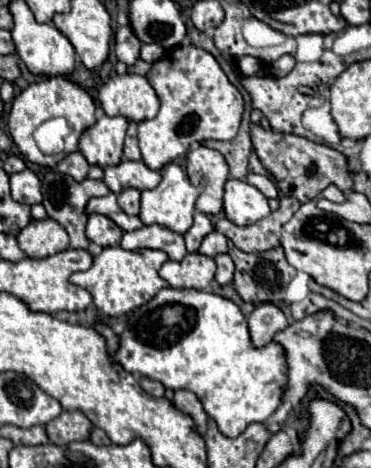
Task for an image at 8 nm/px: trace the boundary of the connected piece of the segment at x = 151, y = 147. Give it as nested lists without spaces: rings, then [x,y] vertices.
[[[184,42],[172,50],[168,50],[158,62],[152,64],[150,72],[146,74],[150,86],[156,90],[160,98],[160,112],[152,120],[144,120],[138,124],[138,142],[142,150],[142,160],[148,168],[160,170],[164,164],[184,156],[188,152],[188,146],[194,142],[204,142],[204,140],[232,140],[240,128],[240,120],[244,114],[244,98],[238,92],[234,84],[230,84],[228,76],[216,62],[216,58],[204,50],[196,48],[190,42]]]

